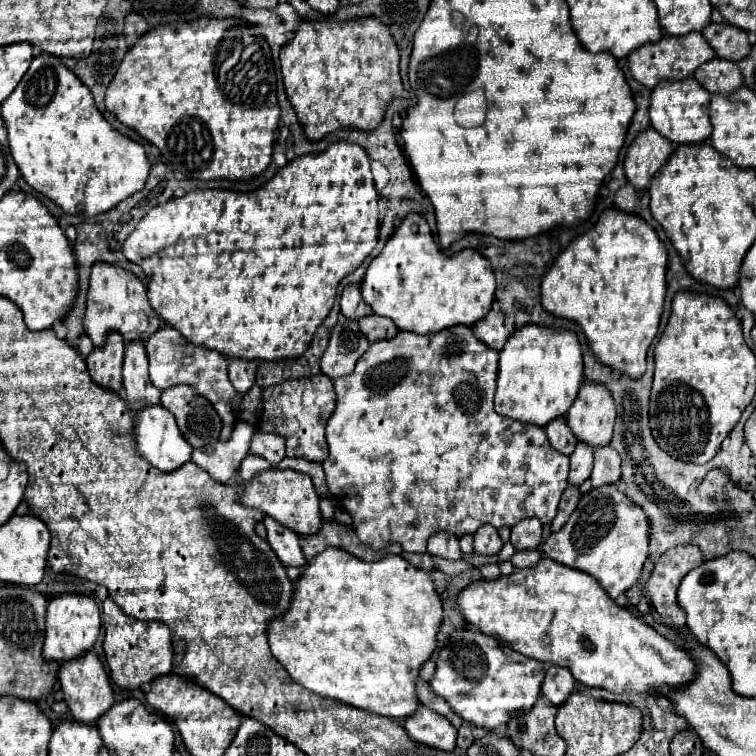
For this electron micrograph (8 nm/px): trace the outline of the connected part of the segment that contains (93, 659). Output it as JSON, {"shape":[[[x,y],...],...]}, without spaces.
{"shape":[[[87,652],[87,654],[83,654],[83,658],[61,666],[59,668],[59,682],[61,682],[61,690],[65,694],[65,704],[69,706],[69,712],[81,724],[95,726],[97,720],[115,704],[109,676],[107,676],[107,672],[95,652]]]}

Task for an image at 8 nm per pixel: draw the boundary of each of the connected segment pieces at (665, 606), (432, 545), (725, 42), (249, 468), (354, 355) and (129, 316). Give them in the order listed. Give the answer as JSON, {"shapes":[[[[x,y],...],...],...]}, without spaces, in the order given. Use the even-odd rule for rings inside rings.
{"shapes":[[[[693,544],[675,546],[675,548],[671,548],[671,550],[667,550],[667,552],[655,562],[655,568],[653,568],[653,572],[651,572],[651,578],[647,580],[647,584],[645,584],[643,590],[645,590],[645,596],[649,598],[649,602],[651,602],[651,606],[653,606],[653,610],[655,610],[655,614],[657,614],[657,616],[653,616],[653,620],[655,620],[657,624],[663,624],[663,626],[675,628],[675,630],[683,630],[683,628],[685,628],[685,612],[679,608],[675,594],[677,594],[677,586],[679,586],[681,578],[683,578],[687,572],[691,572],[693,568],[697,568],[699,564],[703,564],[703,554],[701,554],[701,550],[699,550],[697,546],[693,546]]],[[[439,532],[439,536],[431,536],[431,540],[427,544],[427,552],[431,556],[439,556],[439,558],[447,558],[447,560],[461,558],[459,542],[455,540],[455,536],[447,536],[447,532]]],[[[711,22],[701,34],[711,44],[711,48],[715,50],[715,54],[719,58],[739,62],[741,58],[745,58],[751,52],[747,32],[735,28],[727,22],[721,22],[721,24]]],[[[247,455],[240,464],[240,479],[243,482],[251,480],[261,471],[267,471],[272,465],[260,456]]],[[[339,316],[337,326],[331,330],[331,340],[321,358],[321,372],[329,378],[341,378],[355,370],[357,360],[367,352],[369,342],[359,332],[355,320]]],[[[95,264],[95,268],[91,270],[87,312],[85,312],[85,332],[91,338],[91,342],[97,348],[101,348],[105,346],[107,336],[111,332],[119,332],[125,342],[135,342],[135,340],[145,342],[159,328],[161,322],[147,300],[147,288],[143,286],[143,282],[119,266]]]]}

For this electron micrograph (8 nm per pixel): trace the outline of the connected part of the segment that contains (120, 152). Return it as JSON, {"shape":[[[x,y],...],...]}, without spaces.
{"shape":[[[51,54],[35,56],[15,92],[3,102],[1,112],[21,176],[33,190],[53,200],[65,214],[97,216],[111,210],[127,196],[143,190],[151,168],[143,146],[111,128],[97,110],[89,88],[59,58]]]}

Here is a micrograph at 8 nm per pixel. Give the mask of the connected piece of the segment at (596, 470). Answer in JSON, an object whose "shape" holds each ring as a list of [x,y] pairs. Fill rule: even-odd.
{"shape":[[[607,446],[595,450],[595,466],[591,472],[591,484],[593,488],[605,486],[605,484],[617,484],[621,478],[621,458],[619,454]]]}

